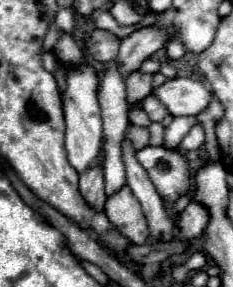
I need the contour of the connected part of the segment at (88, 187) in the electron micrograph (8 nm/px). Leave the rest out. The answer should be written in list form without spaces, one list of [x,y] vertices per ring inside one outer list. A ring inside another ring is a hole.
[[[103,154],[99,156],[95,168],[87,168],[87,172],[81,174],[79,180],[79,190],[85,196],[85,200],[95,208],[95,210],[103,210],[107,194],[103,192]]]

